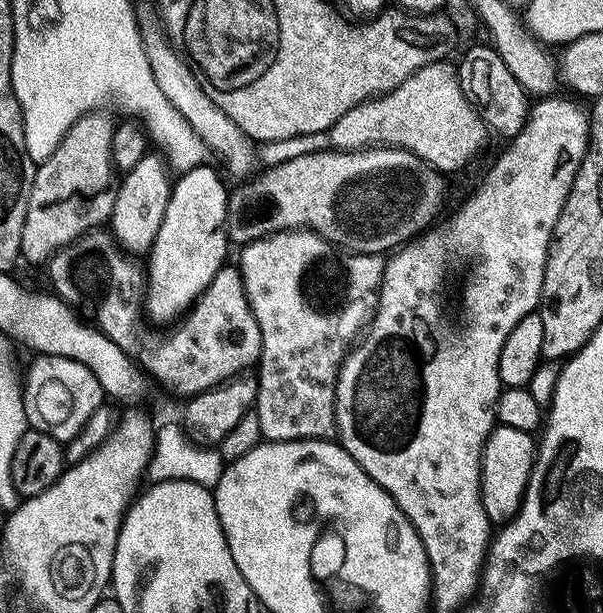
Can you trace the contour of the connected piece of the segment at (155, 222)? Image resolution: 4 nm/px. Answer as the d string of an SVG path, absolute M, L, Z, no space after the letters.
M148 152L136 168L125 171L118 184L118 195L114 210L110 214L109 229L114 241L123 251L131 255L145 255L156 240L156 232L160 232L160 224L164 224L164 212L168 208L172 189L172 174L167 163L157 153Z

